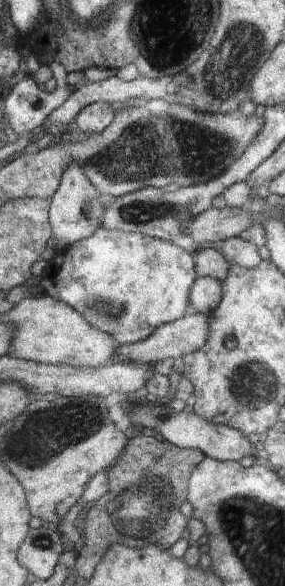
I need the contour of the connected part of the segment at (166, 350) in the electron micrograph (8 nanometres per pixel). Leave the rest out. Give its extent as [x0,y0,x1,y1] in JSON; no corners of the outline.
[116,312,209,365]

